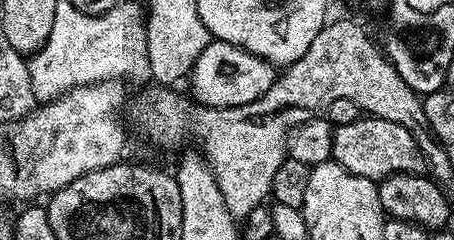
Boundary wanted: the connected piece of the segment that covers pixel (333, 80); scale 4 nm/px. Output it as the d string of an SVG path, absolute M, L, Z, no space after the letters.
M330 20L315 35L311 47L303 51L303 55L295 63L284 66L285 73L276 78L273 86L259 99L251 103L243 103L239 107L216 109L199 105L184 92L176 93L176 88L168 84L149 83L129 101L129 121L133 129L141 137L146 137L150 146L158 145L161 149L181 149L184 145L194 145L206 167L211 171L215 183L219 183L219 191L223 191L227 211L231 211L234 219L243 219L253 209L262 208L264 197L270 196L275 179L275 171L287 159L291 134L302 125L322 116L335 99L351 99L366 114L378 117L391 123L399 123L403 127L417 131L425 125L425 106L422 98L408 88L401 77L395 75L391 65L381 58L375 42L361 25L353 21Z

